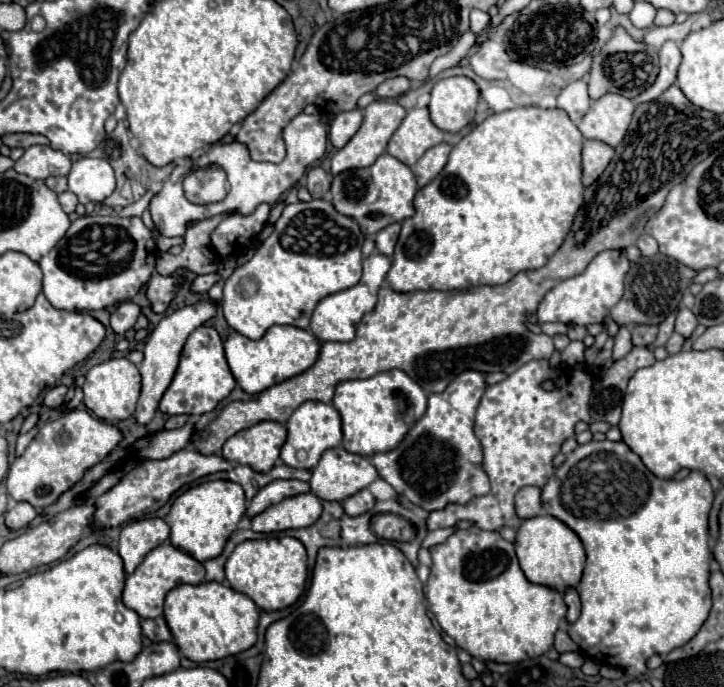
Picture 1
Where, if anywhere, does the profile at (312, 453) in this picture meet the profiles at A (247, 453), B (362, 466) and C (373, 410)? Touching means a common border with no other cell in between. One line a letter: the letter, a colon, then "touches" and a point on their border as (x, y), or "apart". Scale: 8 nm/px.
A: touches (284, 440)
B: touches (323, 453)
C: touches (340, 421)

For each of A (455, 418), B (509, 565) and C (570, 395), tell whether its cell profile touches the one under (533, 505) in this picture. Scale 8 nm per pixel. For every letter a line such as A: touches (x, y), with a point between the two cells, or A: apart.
A: apart
B: apart
C: touches (515, 495)

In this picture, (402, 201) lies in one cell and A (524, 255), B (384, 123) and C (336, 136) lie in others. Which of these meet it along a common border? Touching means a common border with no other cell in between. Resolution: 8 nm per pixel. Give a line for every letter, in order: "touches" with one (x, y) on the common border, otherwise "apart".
A: touches (403, 220)
B: touches (361, 168)
C: apart

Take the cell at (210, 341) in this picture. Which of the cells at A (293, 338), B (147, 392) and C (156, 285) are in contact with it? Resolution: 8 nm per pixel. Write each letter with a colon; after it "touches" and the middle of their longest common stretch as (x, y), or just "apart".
A: touches (228, 364)
B: touches (178, 362)
C: apart

